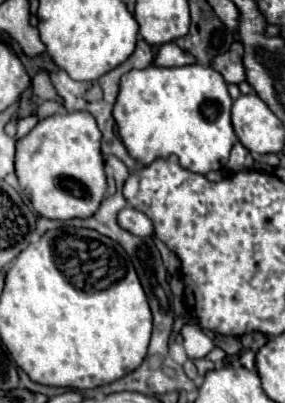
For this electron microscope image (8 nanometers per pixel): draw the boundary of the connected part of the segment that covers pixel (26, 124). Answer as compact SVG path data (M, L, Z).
M36 112L30 114L30 116L26 116L26 118L22 118L22 120L18 122L18 134L16 134L16 140L22 138L22 136L26 136L36 124L38 124L38 116L36 116Z

